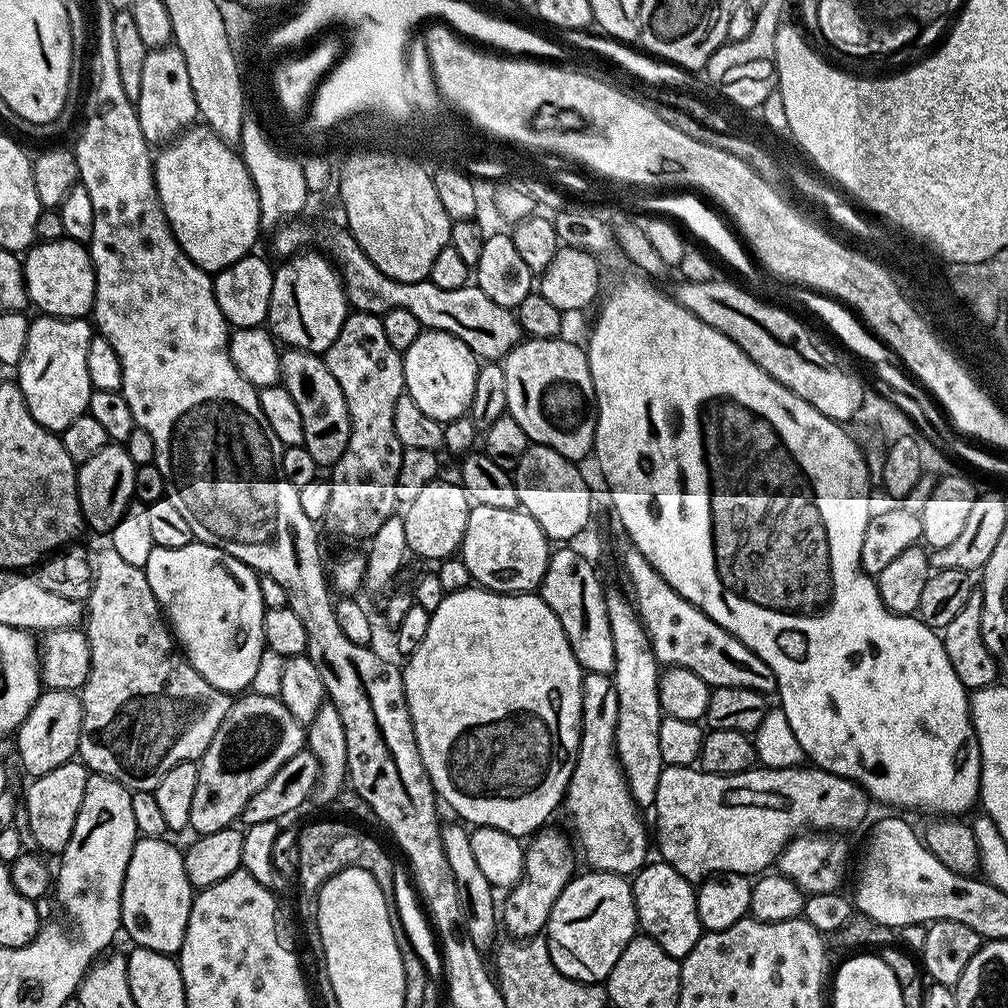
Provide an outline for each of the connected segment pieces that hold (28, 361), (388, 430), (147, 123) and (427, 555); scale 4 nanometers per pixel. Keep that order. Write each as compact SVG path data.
M37 315L37 320L30 323L30 334L26 338L26 350L18 365L18 383L30 414L34 414L34 422L38 422L46 430L62 434L74 418L85 415L90 402L90 394L94 391L90 382L90 373L86 370L86 350L94 335L94 328L87 319L65 318L63 316Z
M355 310L349 311L338 338L322 355L346 394L350 414L350 442L346 442L342 458L331 465L330 500L322 524L332 536L368 542L398 508L396 487L405 447L394 434L394 406L406 392L404 358L390 346L377 313Z
M175 46L153 48L146 54L146 62L142 65L142 90L135 100L136 112L140 116L142 134L149 145L163 146L176 139L177 135L195 125L198 120L194 90L190 90L190 74L186 74L186 58L182 58L182 50Z
M437 478L425 486L403 509L402 515L406 526L406 546L413 557L421 556L424 560L439 562L455 557L460 550L460 543L466 534L466 522L470 518L473 504L458 482L452 484L445 478Z

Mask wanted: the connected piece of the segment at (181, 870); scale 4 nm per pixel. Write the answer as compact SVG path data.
M140 836L132 847L126 878L122 886L120 927L135 947L179 953L186 938L188 915L192 909L194 889L186 874L183 851L159 836Z

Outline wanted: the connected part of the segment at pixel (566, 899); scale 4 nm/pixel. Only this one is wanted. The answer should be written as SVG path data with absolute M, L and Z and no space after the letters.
M582 872L573 875L562 894L558 894L548 915L546 939L554 966L566 978L595 984L607 981L614 962L618 962L618 954L637 935L636 907L632 885L625 877L613 872Z

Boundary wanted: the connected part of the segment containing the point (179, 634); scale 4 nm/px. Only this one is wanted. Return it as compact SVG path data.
M193 542L186 546L173 548L154 547L150 550L150 558L143 568L150 582L150 590L154 590L154 598L160 604L170 631L178 641L188 664L210 682L218 690L229 694L240 694L251 689L252 679L257 672L259 659L266 649L264 643L264 613L260 589L260 576L248 568L246 562L226 554L209 544Z

